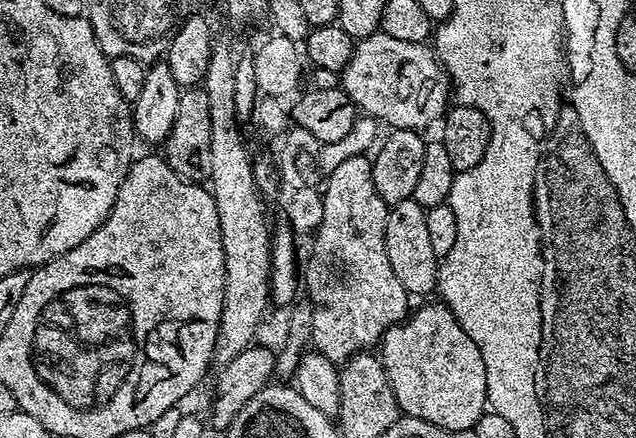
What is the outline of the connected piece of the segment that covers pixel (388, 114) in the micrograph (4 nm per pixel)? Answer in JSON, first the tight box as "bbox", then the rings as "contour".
{"bbox":[340,32,452,131],"contour":[[[376,32],[361,38],[354,46],[352,59],[340,74],[340,88],[350,96],[352,103],[365,116],[373,117],[375,122],[382,121],[391,130],[417,129],[426,131],[429,125],[437,126],[446,116],[446,110],[452,101],[450,76],[438,60],[438,54],[426,43],[404,43],[401,39],[392,39],[392,35]]]}

